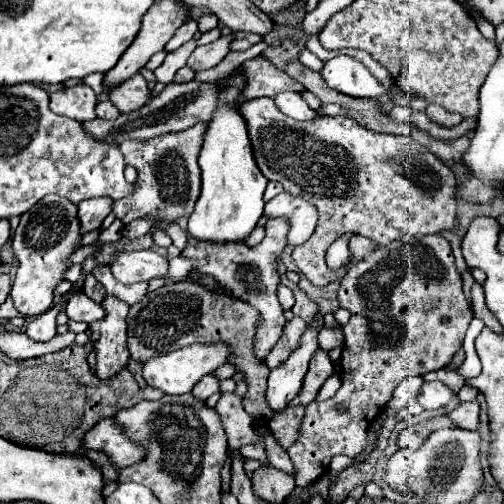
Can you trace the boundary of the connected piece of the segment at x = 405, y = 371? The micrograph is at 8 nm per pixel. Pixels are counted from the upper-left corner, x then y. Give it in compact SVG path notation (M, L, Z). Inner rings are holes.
M427 234L423 238L403 238L403 240L397 240L397 242L391 242L387 246L377 246L373 240L369 238L363 238L363 236L351 236L349 238L349 252L351 252L351 262L347 264L347 272L343 274L341 278L341 286L339 286L339 304L341 308L347 308L351 312L351 318L349 322L343 326L343 332L345 332L345 344L343 344L343 352L341 352L341 388L337 390L337 394L325 402L311 402L307 406L307 412L305 412L305 420L303 420L303 426L301 426L301 432L299 432L299 438L297 442L287 450L289 452L289 458L291 462L295 464L297 468L297 474L295 474L295 482L297 486L307 486L307 484L313 484L315 480L319 480L319 476L323 476L329 468L329 462L333 456L337 454L345 454L349 458L355 458L357 454L363 452L363 448L367 446L367 428L379 418L379 414L383 412L383 408L389 404L391 396L393 396L393 390L401 384L403 378L407 376L423 376L427 372L433 372L433 370L441 370L443 366L447 366L457 348L461 346L463 342L463 336L465 336L465 330L469 328L469 322L473 318L471 310L469 310L469 304L465 300L465 294L463 294L463 288L461 288L461 278L457 274L457 268L455 268L455 258L453 258L453 250L451 250L451 244L439 236L439 234ZM337 406L343 406L343 410L337 410Z

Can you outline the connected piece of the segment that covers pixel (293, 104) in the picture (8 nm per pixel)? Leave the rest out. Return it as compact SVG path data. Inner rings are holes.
M279 92L273 96L275 106L295 120L313 120L317 114L307 106L299 92Z

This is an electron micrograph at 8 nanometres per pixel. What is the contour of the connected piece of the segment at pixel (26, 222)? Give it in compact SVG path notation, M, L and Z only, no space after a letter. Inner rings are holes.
M57 194L45 196L39 204L35 204L27 214L21 216L21 222L15 230L13 250L19 260L19 270L11 288L13 306L23 316L39 316L49 310L53 302L53 288L63 280L67 266L67 258L77 250L81 240L77 206L67 198Z

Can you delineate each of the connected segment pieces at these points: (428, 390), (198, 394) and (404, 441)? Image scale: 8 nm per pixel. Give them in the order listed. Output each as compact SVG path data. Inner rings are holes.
M439 380L423 382L423 386L419 390L419 402L425 410L443 408L443 406L447 406L449 400L451 400L451 390L443 382L439 382Z
M213 373L205 375L193 388L193 396L201 402L205 402L211 395L218 393L220 387L220 381L215 377Z
M405 428L403 432L397 434L397 446L405 446L405 448L419 448L423 444L423 440L411 430L411 428Z

